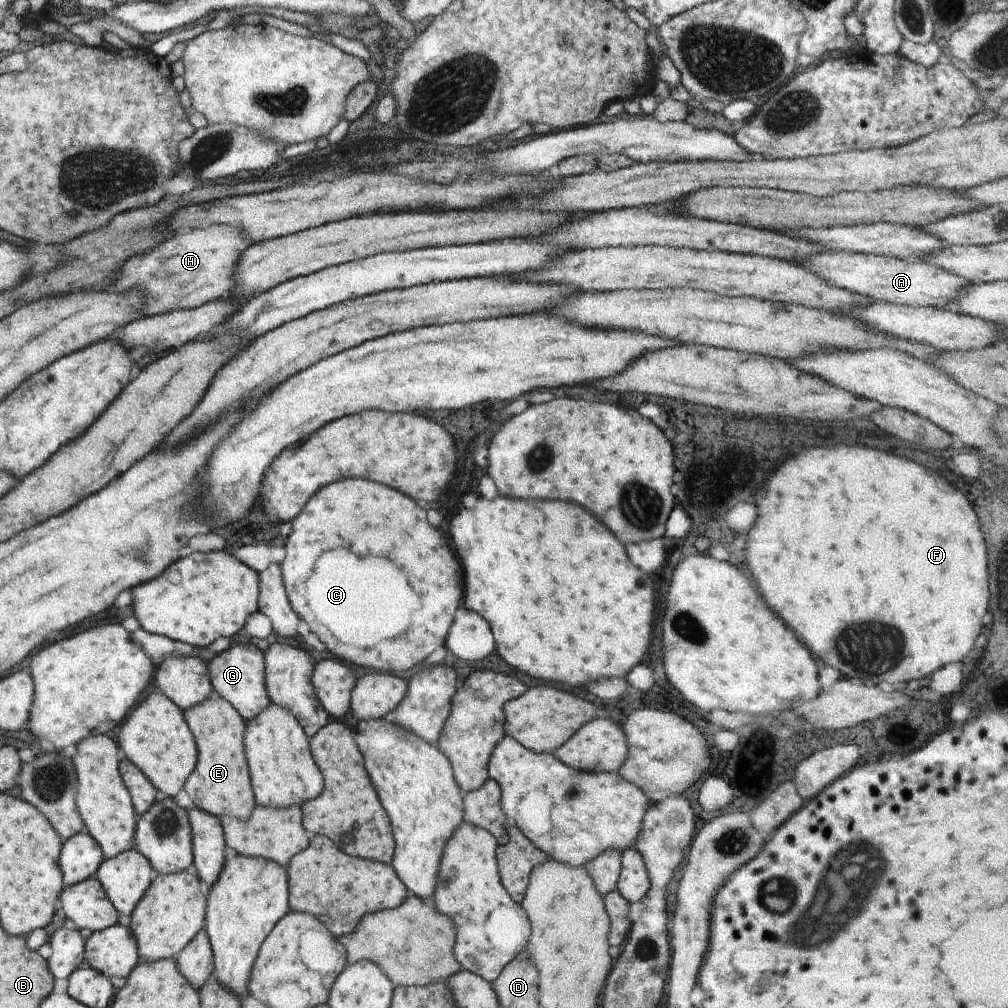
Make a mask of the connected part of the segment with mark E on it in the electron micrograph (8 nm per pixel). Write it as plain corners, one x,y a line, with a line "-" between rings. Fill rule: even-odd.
216,691
185,711
186,724
198,748
198,762
184,790
198,809
216,817
232,816
248,820
256,805
251,776
244,756
244,730
246,723
236,709

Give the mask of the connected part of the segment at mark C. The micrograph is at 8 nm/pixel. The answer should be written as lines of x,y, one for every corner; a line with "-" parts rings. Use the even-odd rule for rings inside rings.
350,478
348,480
338,480
338,482
328,484
326,488
322,488
318,492
318,496
310,498
310,502
302,508
302,514
292,522
292,526
294,526
294,530
288,536
288,542
284,546
286,548
286,552
284,552
286,558
280,564
288,600
290,600
292,608
297,612
299,618
308,624
310,632
316,634
326,644
328,652
338,656
338,660
346,660
346,664
359,664
364,668
394,674
395,672
410,670
410,668
422,664
436,648
445,646
444,640
446,640
446,636
450,632
450,626
454,622
454,614
456,614
456,610
458,610
458,606
462,602
462,596
464,596
462,566
460,566
458,558
454,556
450,544
444,540
444,536
436,528
432,528
428,524
426,512
412,498
408,498
408,496
404,496
404,494
392,490
392,488
386,488
382,484
370,482
370,480
356,480
356,478
354,480
350,480

